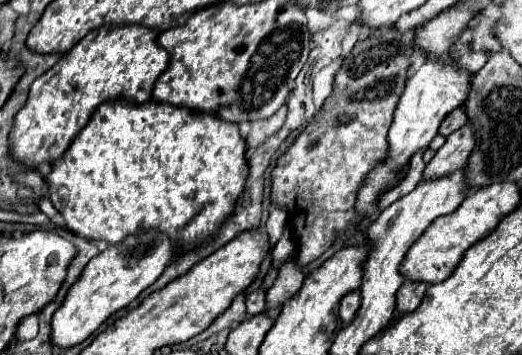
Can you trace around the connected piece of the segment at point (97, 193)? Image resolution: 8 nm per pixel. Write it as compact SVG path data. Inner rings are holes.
M116 99L102 103L80 135L74 137L66 153L52 163L48 193L68 229L86 239L102 239L114 245L122 243L126 235L140 235L142 227L154 227L164 231L172 241L182 241L184 249L180 253L186 253L194 249L196 243L202 243L206 235L218 231L218 223L234 209L234 199L238 199L238 191L242 191L242 179L246 179L246 141L240 137L238 125L210 113L152 99L144 105Z

